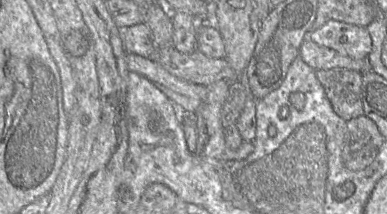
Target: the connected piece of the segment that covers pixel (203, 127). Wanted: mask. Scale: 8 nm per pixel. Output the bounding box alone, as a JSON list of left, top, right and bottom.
[194,80,254,160]

